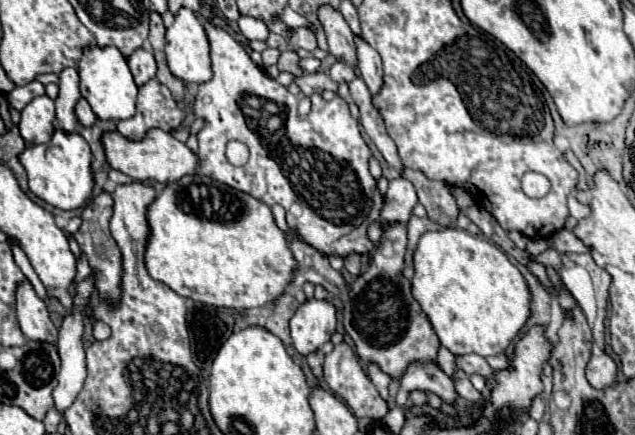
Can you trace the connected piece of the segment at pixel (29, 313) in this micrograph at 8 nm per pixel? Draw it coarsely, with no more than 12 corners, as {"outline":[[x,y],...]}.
{"outline":[[29,282],[17,288],[17,318],[27,340],[57,342],[45,302]]}

